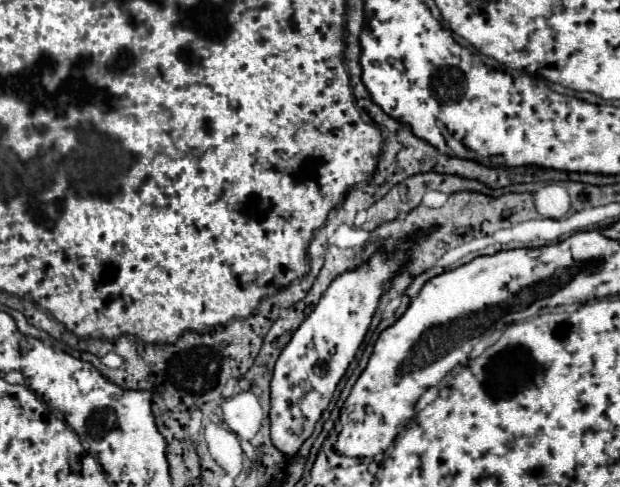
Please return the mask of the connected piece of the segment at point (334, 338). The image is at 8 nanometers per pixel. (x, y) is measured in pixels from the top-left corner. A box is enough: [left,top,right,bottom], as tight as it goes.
[270,251,404,455]

